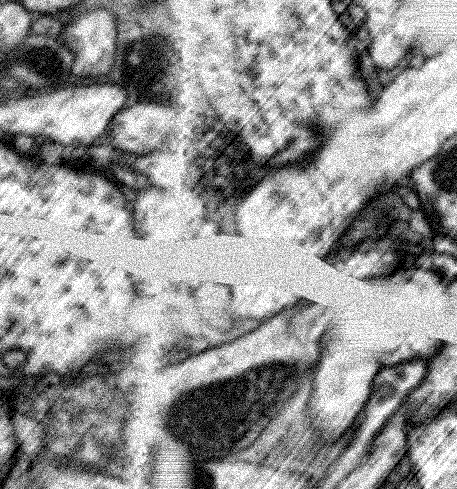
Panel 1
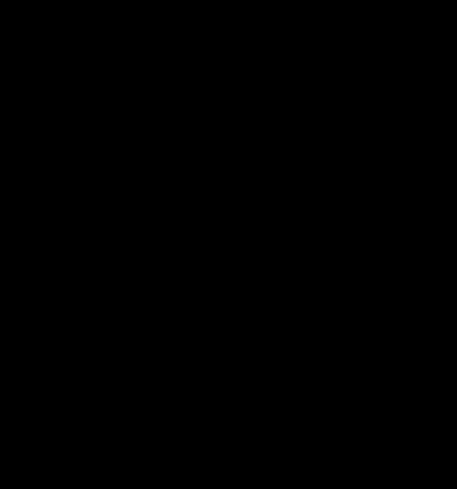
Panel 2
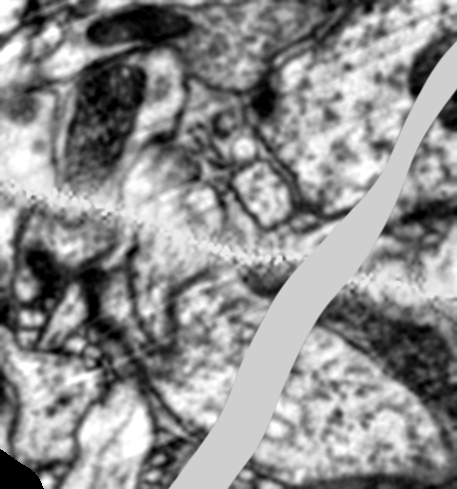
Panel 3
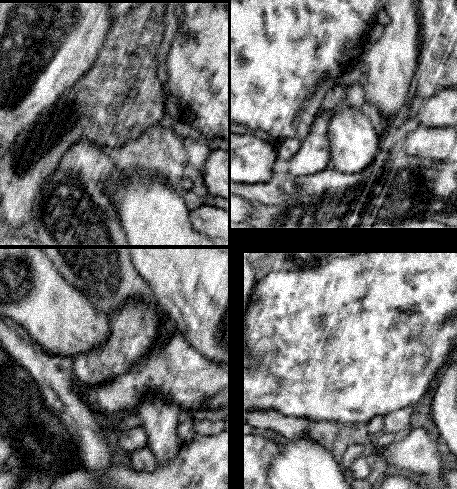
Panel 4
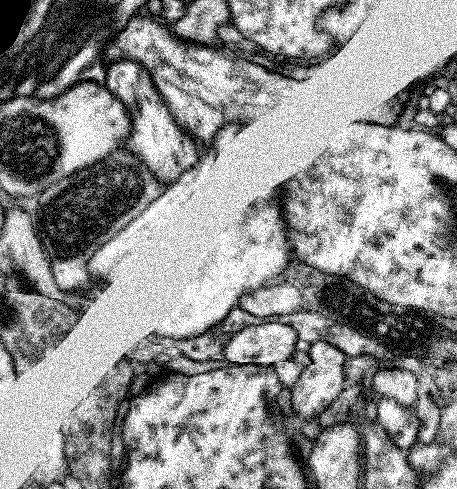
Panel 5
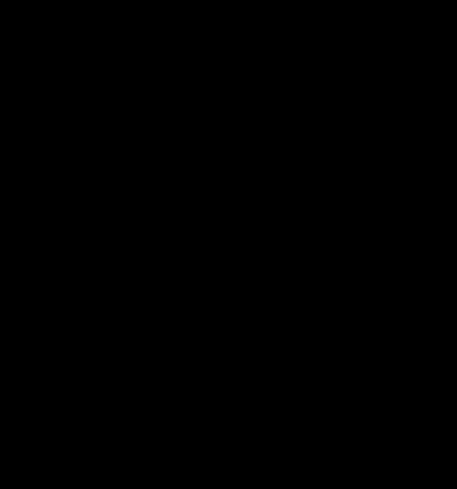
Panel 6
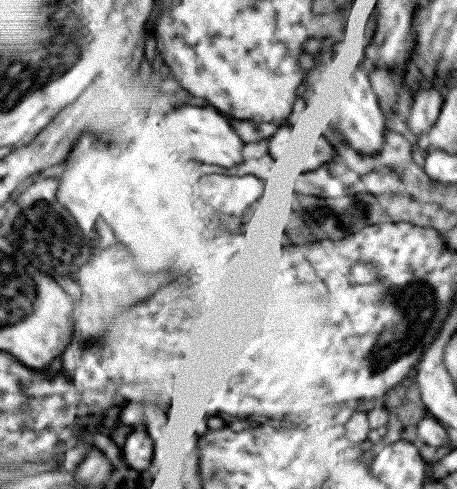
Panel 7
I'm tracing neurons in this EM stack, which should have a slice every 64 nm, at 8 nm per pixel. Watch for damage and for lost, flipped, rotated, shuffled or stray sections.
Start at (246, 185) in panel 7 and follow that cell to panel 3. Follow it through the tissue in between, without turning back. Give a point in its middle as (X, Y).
(202, 200)

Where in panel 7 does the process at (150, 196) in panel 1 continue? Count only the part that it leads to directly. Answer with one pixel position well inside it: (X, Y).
(205, 135)

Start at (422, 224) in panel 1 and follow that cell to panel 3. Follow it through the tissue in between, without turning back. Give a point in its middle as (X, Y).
(74, 344)

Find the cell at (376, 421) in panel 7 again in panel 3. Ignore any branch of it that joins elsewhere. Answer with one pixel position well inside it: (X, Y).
(261, 485)

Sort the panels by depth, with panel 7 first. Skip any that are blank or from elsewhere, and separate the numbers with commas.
7, 5, 4, 3, 1

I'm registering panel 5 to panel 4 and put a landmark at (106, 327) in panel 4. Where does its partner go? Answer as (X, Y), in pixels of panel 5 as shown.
(134, 123)

